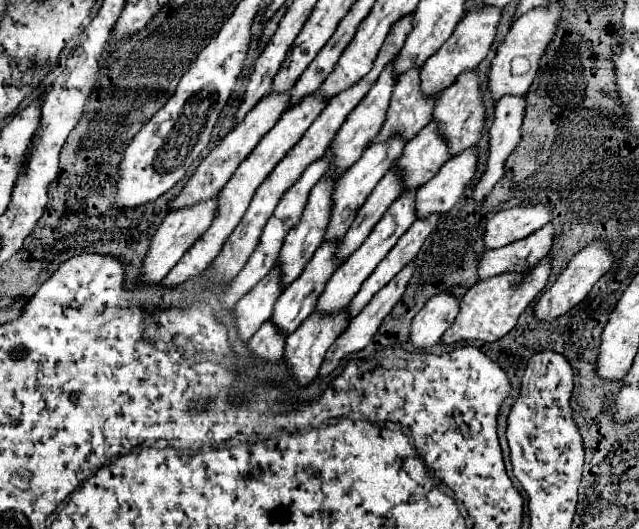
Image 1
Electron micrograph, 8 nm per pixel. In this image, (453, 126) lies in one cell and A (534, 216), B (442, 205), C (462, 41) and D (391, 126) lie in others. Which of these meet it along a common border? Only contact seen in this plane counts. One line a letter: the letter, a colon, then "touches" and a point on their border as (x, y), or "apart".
A: apart
B: touches (462, 150)
C: touches (454, 81)
D: touches (432, 109)

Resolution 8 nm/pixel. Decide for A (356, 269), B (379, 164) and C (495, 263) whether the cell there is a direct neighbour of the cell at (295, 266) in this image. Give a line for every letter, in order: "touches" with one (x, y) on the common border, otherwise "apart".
A: apart
B: touches (330, 211)
C: apart

